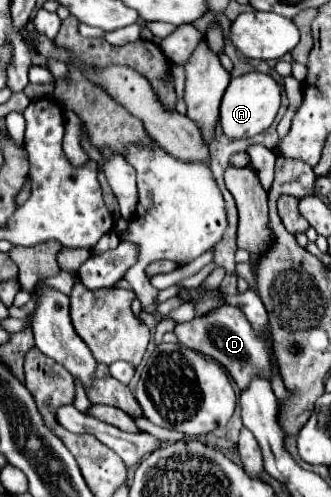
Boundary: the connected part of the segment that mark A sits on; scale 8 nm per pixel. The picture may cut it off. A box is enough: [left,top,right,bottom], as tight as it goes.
[220,72,280,140]

